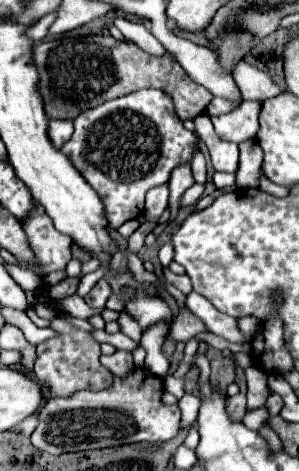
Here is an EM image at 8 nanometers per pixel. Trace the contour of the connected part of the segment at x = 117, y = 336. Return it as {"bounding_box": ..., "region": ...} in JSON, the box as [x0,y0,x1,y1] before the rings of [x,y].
{"bounding_box":[93,330,139,352],"region":[[[95,330],[95,332],[93,332],[93,336],[95,336],[99,342],[107,342],[112,344],[117,350],[132,352],[139,345],[139,343],[131,340],[122,332],[108,334],[103,332],[103,330]]]}

